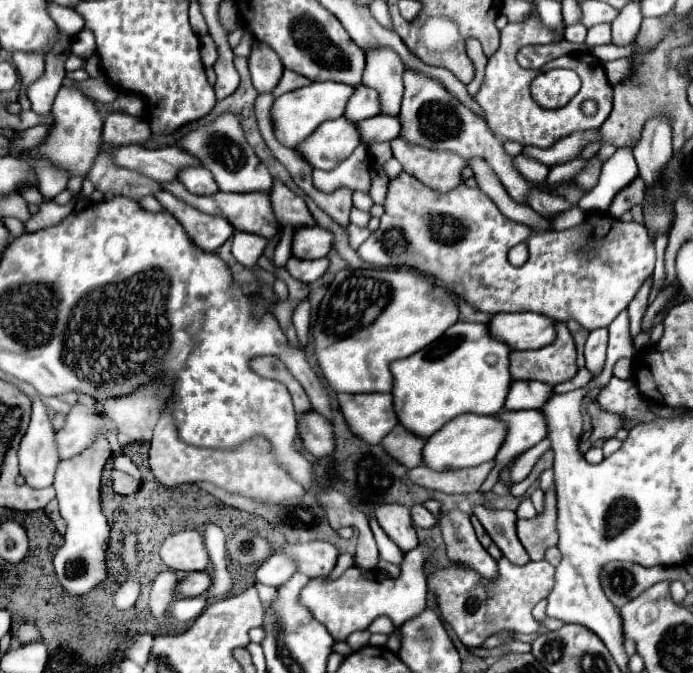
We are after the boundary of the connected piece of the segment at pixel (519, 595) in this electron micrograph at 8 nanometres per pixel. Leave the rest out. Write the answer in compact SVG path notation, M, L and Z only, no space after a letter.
M507 558L499 562L499 578L495 582L485 582L475 570L467 570L463 566L451 568L435 568L427 588L437 594L437 602L443 614L443 620L451 624L459 640L469 646L481 646L481 642L499 630L517 630L523 634L533 634L539 630L539 622L533 618L533 606L547 598L555 584L555 568L547 560L527 562L517 566Z

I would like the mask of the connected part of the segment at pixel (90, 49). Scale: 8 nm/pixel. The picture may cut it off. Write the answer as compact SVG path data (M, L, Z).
M83 28L75 38L73 38L73 42L71 42L71 52L73 54L77 54L77 56L81 56L81 58L89 58L89 56L93 56L93 52L95 52L95 36L93 36L93 32L89 30L89 28Z

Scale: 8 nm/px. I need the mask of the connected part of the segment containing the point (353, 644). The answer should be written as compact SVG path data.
M368 630L357 631L351 634L346 640L352 650L356 651L369 643L370 632Z

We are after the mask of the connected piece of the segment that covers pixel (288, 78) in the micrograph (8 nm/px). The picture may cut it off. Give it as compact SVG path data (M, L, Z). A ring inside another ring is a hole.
M285 70L281 82L279 82L279 84L275 86L275 90L273 90L273 96L277 98L277 96L289 92L289 90L297 90L297 88L301 88L301 86L309 86L309 84L311 84L309 78L297 74L297 72L293 72L293 70Z

